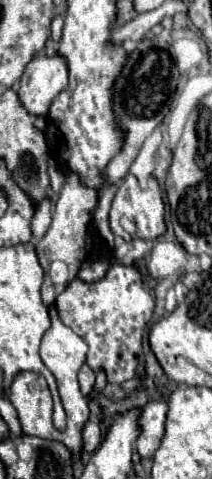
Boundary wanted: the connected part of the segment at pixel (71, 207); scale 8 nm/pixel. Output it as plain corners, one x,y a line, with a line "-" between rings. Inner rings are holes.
73,171
67,173
65,185
63,185
61,195
59,195
57,205
55,205
51,227
45,233
45,237
36,245
37,256
41,259
44,272
53,282
49,281
43,287
45,305
53,305
53,301
55,301
57,293
55,293
53,284
59,291
62,291
78,275
79,267
85,259
85,235
87,235
89,225
91,225
91,213
97,205
97,199
99,199
99,189
85,185
81,181
81,177
77,177
77,173
73,173

